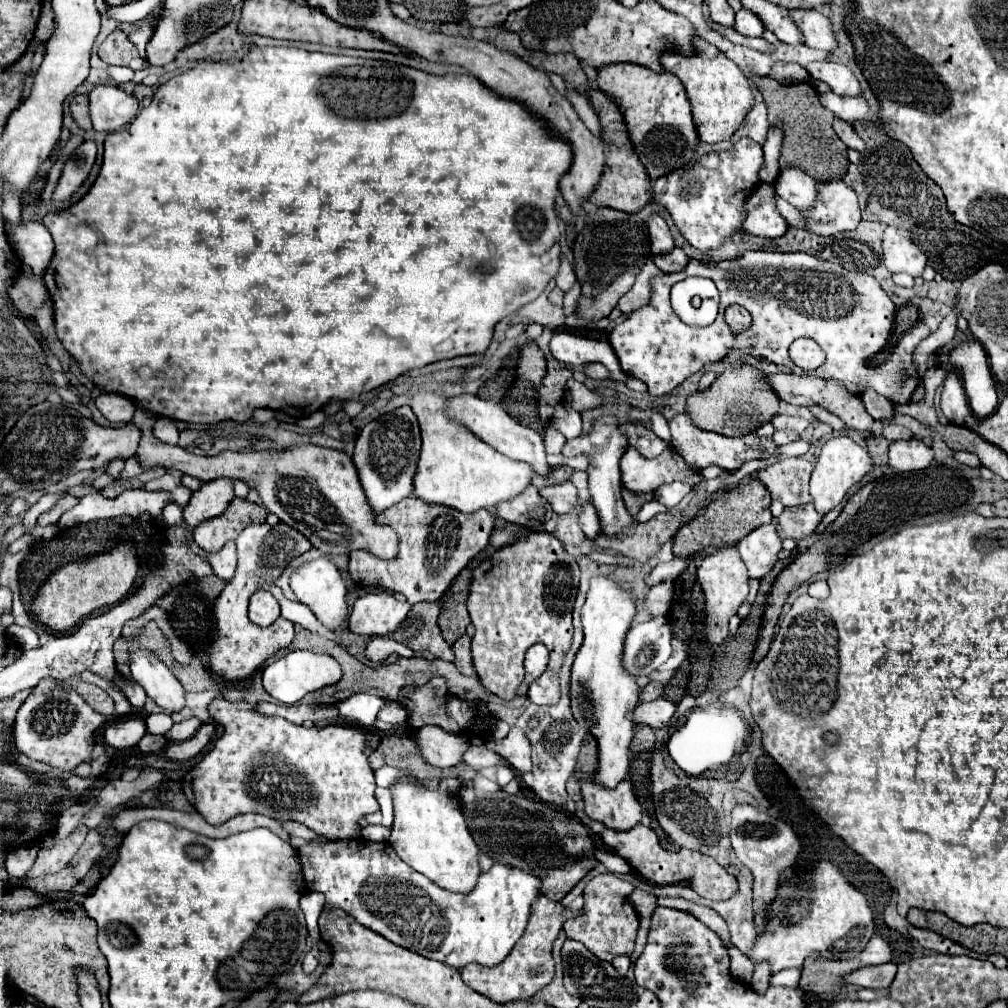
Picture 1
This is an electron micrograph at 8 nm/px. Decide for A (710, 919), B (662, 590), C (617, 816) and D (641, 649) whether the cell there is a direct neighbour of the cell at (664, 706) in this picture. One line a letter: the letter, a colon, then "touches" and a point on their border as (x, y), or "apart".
A: apart
B: apart
C: apart
D: apart

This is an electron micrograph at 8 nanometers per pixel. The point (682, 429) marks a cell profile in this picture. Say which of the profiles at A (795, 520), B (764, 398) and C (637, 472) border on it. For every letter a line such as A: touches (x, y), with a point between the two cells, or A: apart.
A: apart
B: touches (714, 431)
C: touches (683, 458)

